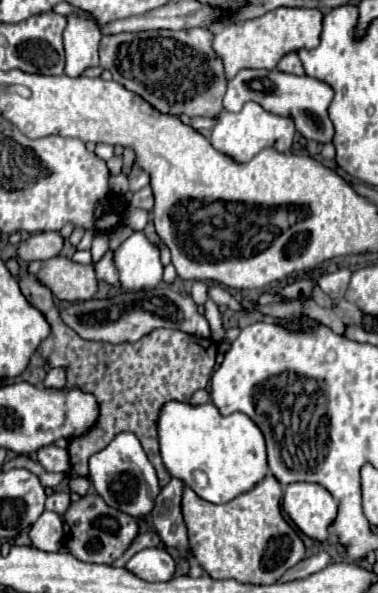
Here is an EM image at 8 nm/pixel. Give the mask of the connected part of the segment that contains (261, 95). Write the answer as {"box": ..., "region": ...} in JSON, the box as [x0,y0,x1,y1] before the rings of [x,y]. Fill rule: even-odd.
{"box":[223,69,335,145],"region":[[[243,69],[241,73],[237,73],[237,77],[233,81],[229,81],[227,93],[223,97],[223,107],[227,111],[239,111],[243,107],[243,103],[255,101],[269,113],[293,119],[297,133],[301,133],[305,139],[313,139],[313,141],[325,145],[325,143],[331,143],[333,135],[335,135],[333,123],[327,115],[331,99],[333,99],[333,89],[319,79],[313,79],[307,75],[297,77],[297,75],[281,73],[277,69],[271,69],[271,71]]]}

